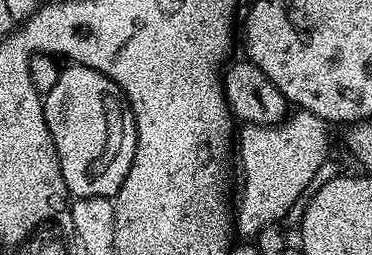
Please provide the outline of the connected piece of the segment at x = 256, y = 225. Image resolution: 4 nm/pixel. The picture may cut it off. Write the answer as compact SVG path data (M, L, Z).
M298 110L278 124L245 125L241 134L239 131L238 176L244 181L240 201L234 204L234 228L244 235L241 237L255 238L264 227L279 225L300 195L313 187L319 167L331 153L328 128L327 121L314 113Z

